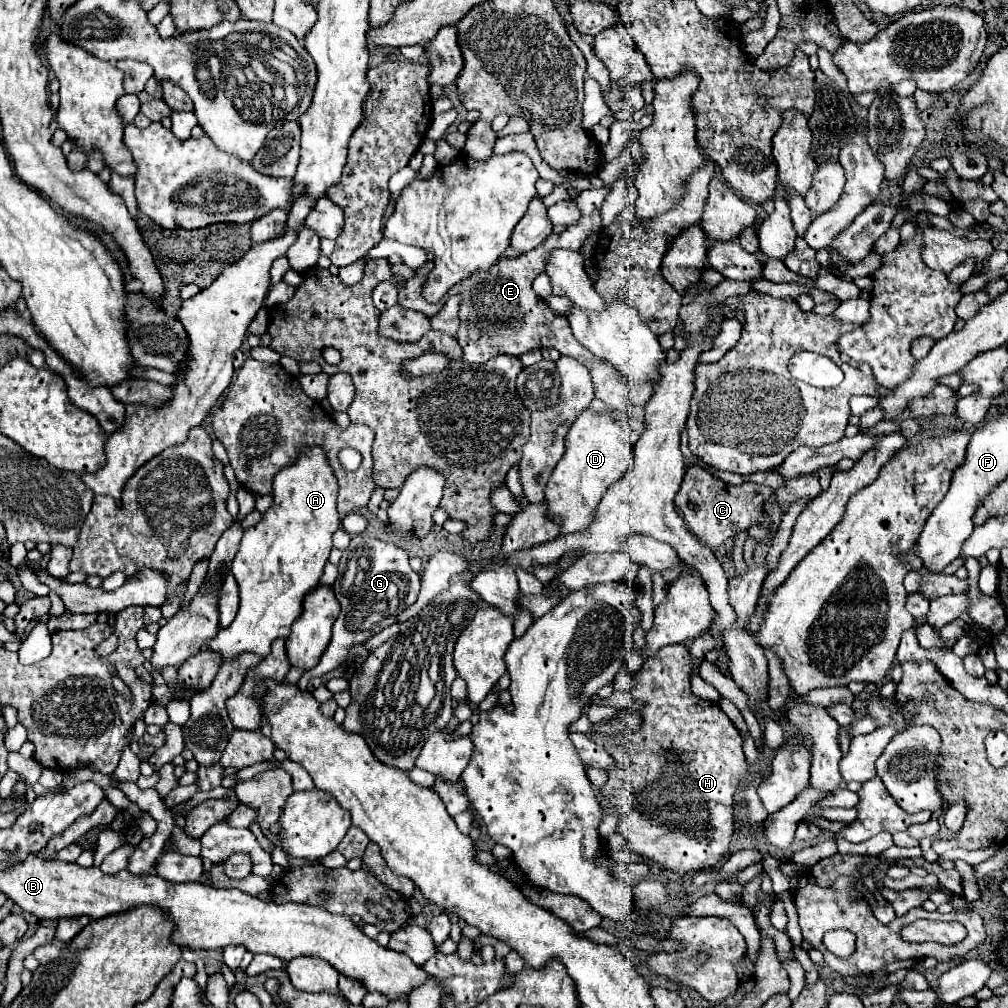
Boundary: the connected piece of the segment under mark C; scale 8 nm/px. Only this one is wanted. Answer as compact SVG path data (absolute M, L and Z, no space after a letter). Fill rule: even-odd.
M688 467L674 503L676 507L680 507L686 527L692 531L692 535L696 535L708 547L716 549L724 541L736 537L740 531L762 521L760 507L768 499L768 491L772 489L766 485L756 485L756 483L728 485L712 477L708 471L700 467Z

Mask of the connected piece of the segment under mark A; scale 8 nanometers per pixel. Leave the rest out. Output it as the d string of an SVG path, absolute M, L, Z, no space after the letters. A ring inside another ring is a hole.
M320 445L302 447L298 451L298 457L294 463L280 469L272 479L272 507L262 515L262 519L244 529L244 537L240 543L240 551L236 553L232 561L232 575L238 581L240 587L240 609L236 619L230 627L224 631L218 631L214 639L206 647L212 651L222 653L224 659L236 657L242 651L252 651L258 655L268 655L272 641L276 637L288 637L292 623L302 613L302 599L308 591L312 591L322 575L324 563L328 561L330 549L332 549L332 533L340 529L340 513L336 509L336 493L338 493L338 481L334 475L332 465L328 463L326 451Z

